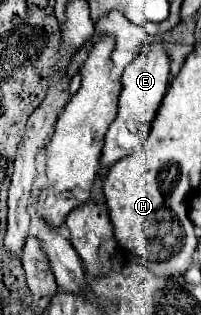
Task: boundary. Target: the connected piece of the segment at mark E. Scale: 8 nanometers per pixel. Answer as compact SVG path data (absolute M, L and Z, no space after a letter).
M155 42L149 44L141 54L135 56L135 60L125 68L123 72L123 92L119 96L119 108L117 108L117 116L111 122L107 134L105 134L105 146L103 146L103 154L101 154L101 172L99 176L105 174L107 166L111 166L113 162L133 154L135 148L141 146L141 142L145 142L145 138L149 136L151 130L151 122L157 114L159 102L163 100L167 86L169 86L169 78L171 78L171 66L169 66L169 52L165 50L163 42Z

